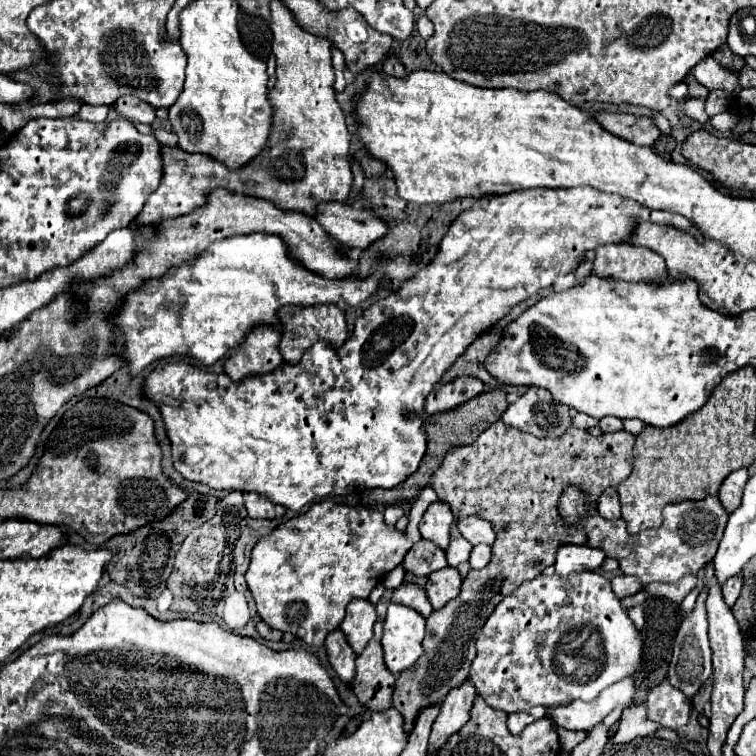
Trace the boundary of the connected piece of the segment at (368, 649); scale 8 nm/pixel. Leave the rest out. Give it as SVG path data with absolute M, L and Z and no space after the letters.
M376 621L374 635L356 659L354 693L370 711L384 711L390 705L394 691L394 675L384 663L382 651L382 629L384 623Z

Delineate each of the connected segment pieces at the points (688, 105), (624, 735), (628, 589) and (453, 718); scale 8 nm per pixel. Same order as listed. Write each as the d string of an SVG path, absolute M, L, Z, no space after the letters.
M688 99L684 103L684 113L700 123L704 123L708 119L708 115L704 113L704 99Z
M632 703L630 707L626 707L626 709L622 711L620 727L618 727L616 735L608 739L608 743L610 743L610 745L630 743L634 737L652 735L656 729L658 729L658 725L652 725L652 721L646 719L644 707L638 705L638 703Z
M618 575L618 577L612 577L612 591L622 599L626 595L634 595L642 589L640 581L636 577L626 577L626 575Z
M466 679L462 685L454 687L454 689L450 689L450 693L444 697L444 703L434 721L432 737L428 743L430 749L436 749L436 755L442 749L444 741L448 741L448 737L452 733L456 733L468 721L468 713L470 713L474 697L476 697L476 689L470 679Z

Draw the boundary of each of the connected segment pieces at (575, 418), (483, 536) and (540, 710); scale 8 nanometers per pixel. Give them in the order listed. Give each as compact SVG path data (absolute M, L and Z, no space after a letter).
M572 411L572 425L578 427L578 429L588 429L588 427L596 427L598 421L584 415L584 413L578 413L578 411Z
M464 517L456 521L456 527L460 529L462 537L468 539L470 543L494 543L494 531L492 525L480 517Z
M532 707L532 709L522 711L522 713L510 713L508 715L508 731L512 735L518 735L526 725L534 723L536 719L540 719L544 715L546 715L546 709L544 707Z

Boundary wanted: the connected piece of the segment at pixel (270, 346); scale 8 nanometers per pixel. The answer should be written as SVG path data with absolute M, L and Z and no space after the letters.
M260 327L254 333L248 333L248 341L244 341L244 349L236 349L232 357L228 357L224 371L232 381L242 381L246 377L256 377L264 373L272 373L284 365L284 357L280 353L282 331L274 327Z

